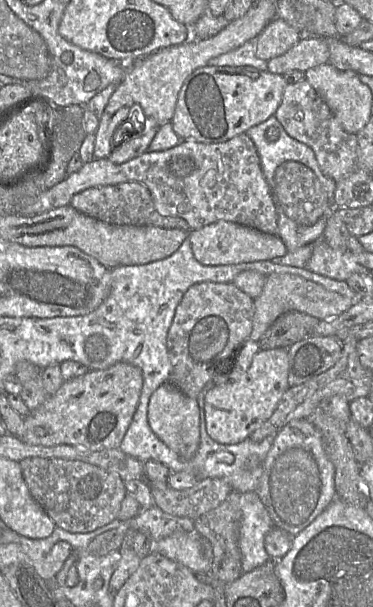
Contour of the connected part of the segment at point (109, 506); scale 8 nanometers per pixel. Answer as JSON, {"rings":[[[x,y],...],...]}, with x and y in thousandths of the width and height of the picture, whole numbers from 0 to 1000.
{"rings":[[[78,753],[51,764],[86,819],[150,867],[185,876],[247,876],[311,857],[343,812],[316,781],[223,759]]]}

